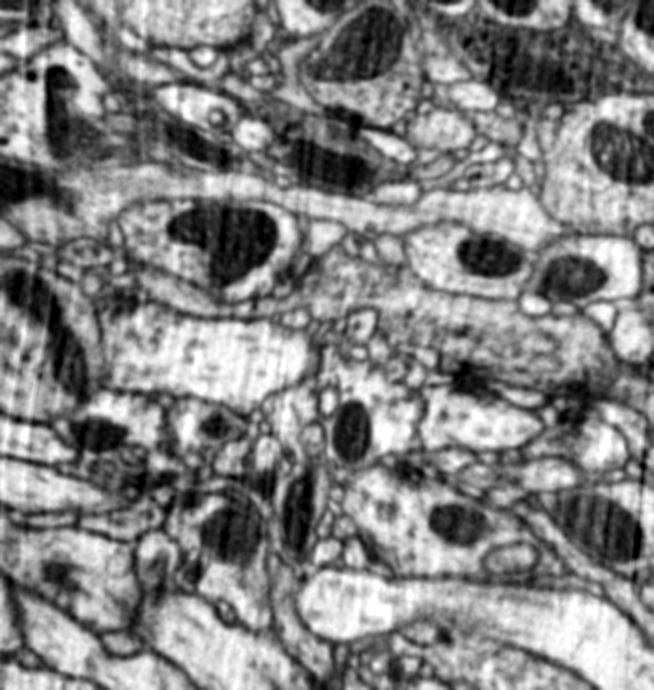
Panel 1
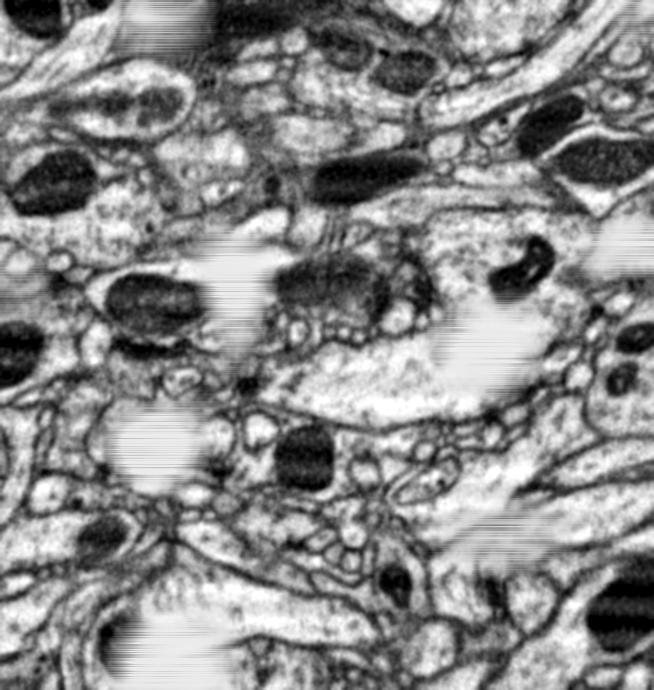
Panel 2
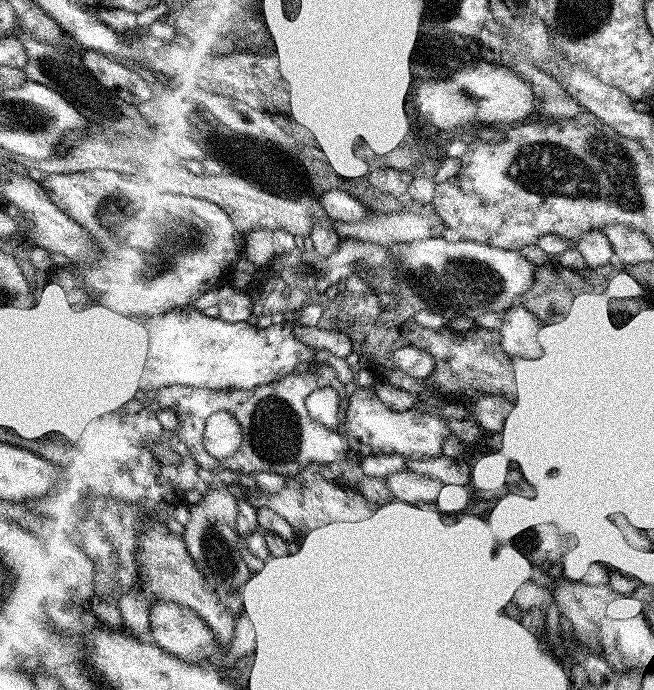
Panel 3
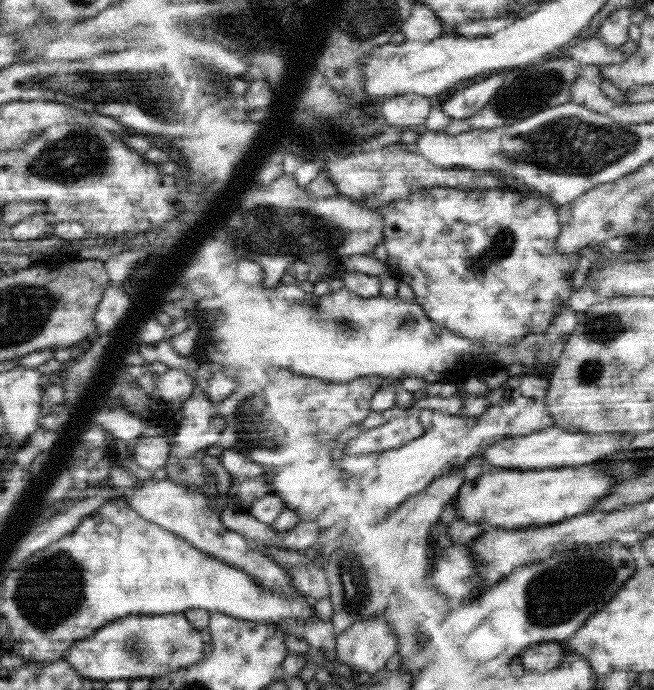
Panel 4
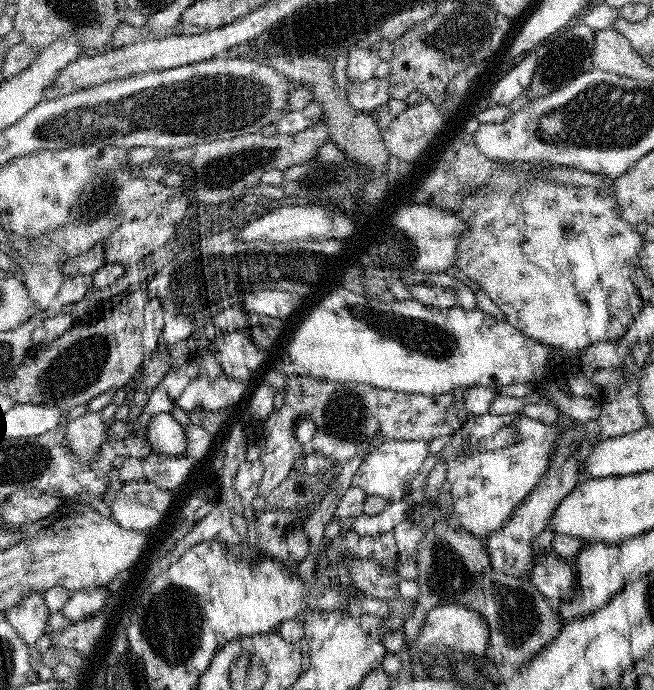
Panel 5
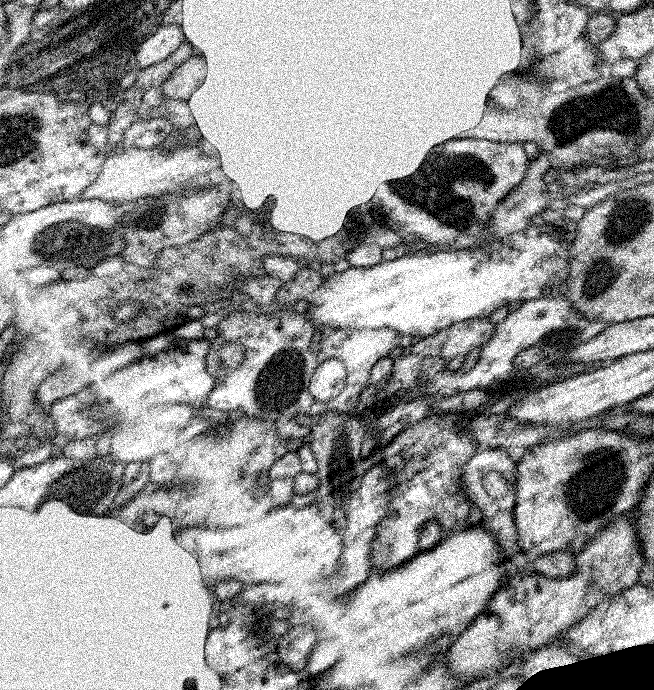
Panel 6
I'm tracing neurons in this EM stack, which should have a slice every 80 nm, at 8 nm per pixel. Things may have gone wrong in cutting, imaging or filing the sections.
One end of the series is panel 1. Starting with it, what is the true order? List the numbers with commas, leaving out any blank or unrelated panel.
1, 6, 3, 2, 4, 5

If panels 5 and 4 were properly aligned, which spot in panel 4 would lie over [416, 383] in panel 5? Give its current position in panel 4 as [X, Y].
[325, 371]

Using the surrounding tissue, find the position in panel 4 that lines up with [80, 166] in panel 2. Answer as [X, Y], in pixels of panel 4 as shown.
[105, 145]

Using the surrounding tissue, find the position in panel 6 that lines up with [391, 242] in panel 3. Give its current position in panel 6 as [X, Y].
[156, 192]

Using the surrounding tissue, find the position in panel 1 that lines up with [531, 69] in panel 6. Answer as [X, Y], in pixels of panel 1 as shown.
[74, 138]

